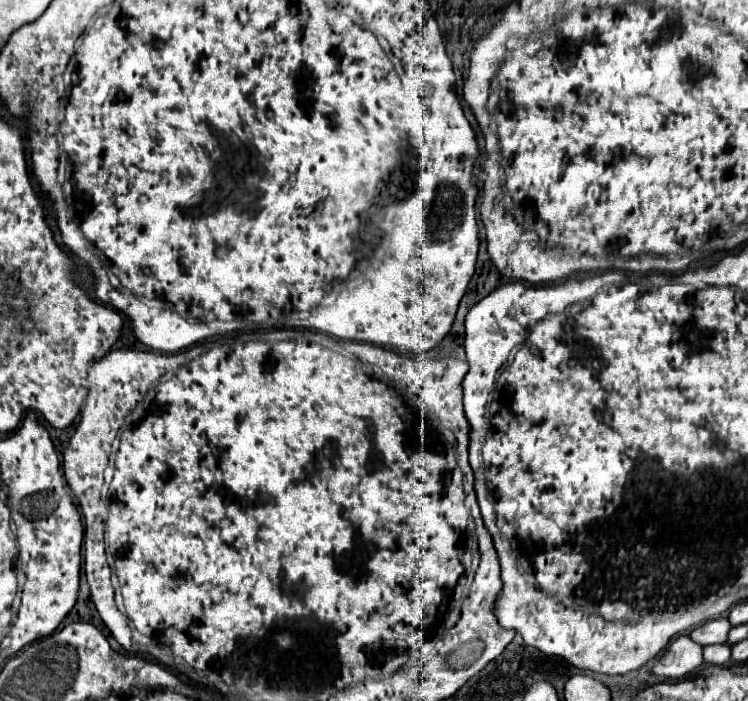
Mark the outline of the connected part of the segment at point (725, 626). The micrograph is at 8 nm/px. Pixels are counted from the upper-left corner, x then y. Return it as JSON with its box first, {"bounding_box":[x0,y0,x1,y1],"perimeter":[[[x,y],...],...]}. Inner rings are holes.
{"bounding_box":[690,617,732,647],"perimeter":[[[718,617],[718,619],[706,621],[700,627],[692,629],[690,637],[696,643],[706,647],[706,645],[712,645],[712,643],[726,643],[726,637],[728,637],[730,629],[732,629],[732,625],[730,625],[728,617]]]}

